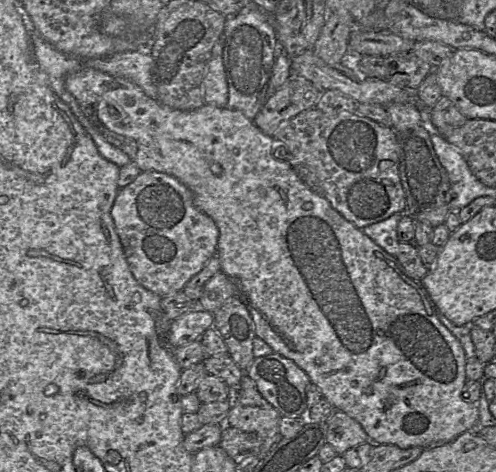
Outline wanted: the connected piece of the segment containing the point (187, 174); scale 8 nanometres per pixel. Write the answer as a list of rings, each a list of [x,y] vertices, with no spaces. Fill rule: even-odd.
[[[84,68],[67,75],[64,85],[65,90],[77,100],[84,114],[105,140],[125,152],[141,171],[166,173],[177,178],[191,190],[195,207],[212,218],[219,229],[216,255],[221,263],[221,271],[233,283],[235,296],[250,312],[256,336],[266,342],[275,353],[291,359],[304,370],[311,383],[318,386],[323,398],[333,404],[337,410],[345,412],[358,421],[371,442],[396,445],[402,449],[429,448],[444,445],[464,432],[477,430],[479,427],[478,404],[467,402],[462,397],[463,387],[467,381],[467,358],[464,349],[459,340],[440,321],[439,311],[422,285],[422,280],[409,277],[396,256],[388,254],[361,229],[336,211],[326,198],[311,190],[287,161],[275,158],[273,137],[264,134],[240,110],[207,103],[192,111],[172,109],[147,96],[132,81],[92,68]]]

